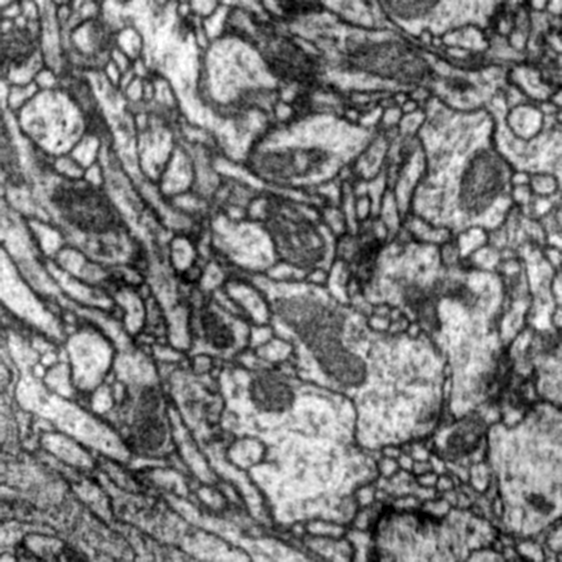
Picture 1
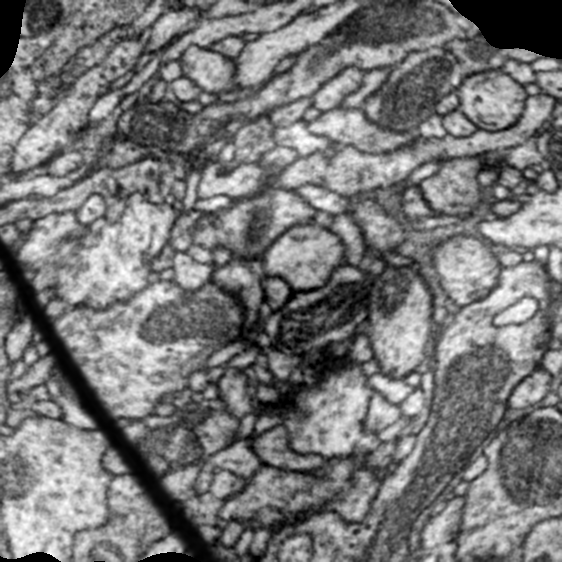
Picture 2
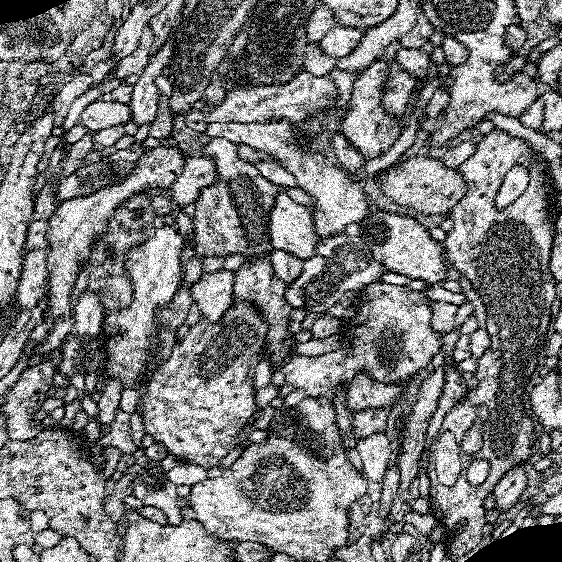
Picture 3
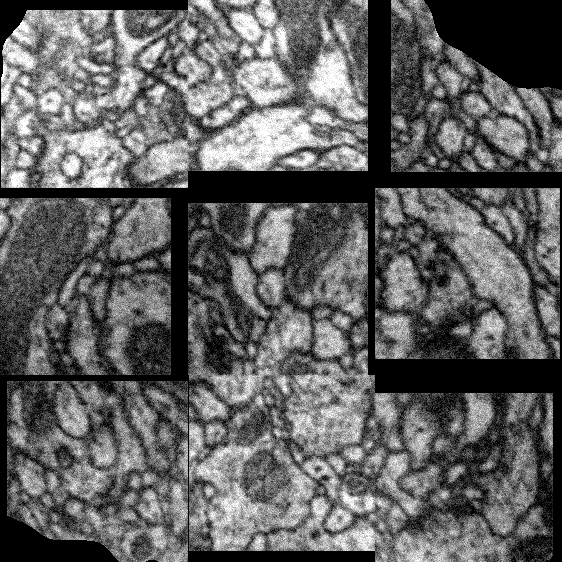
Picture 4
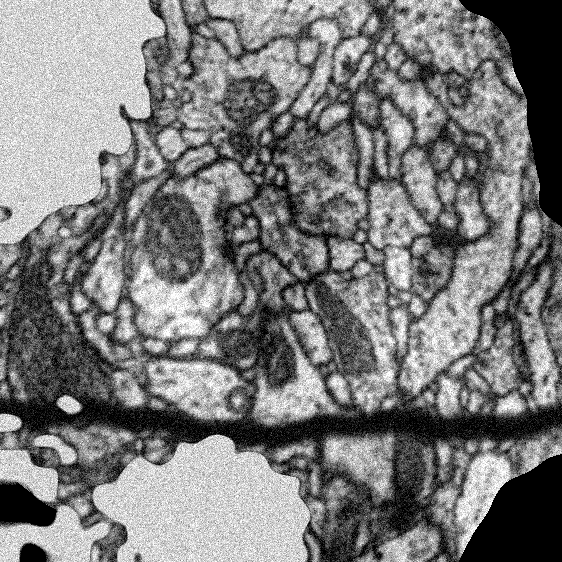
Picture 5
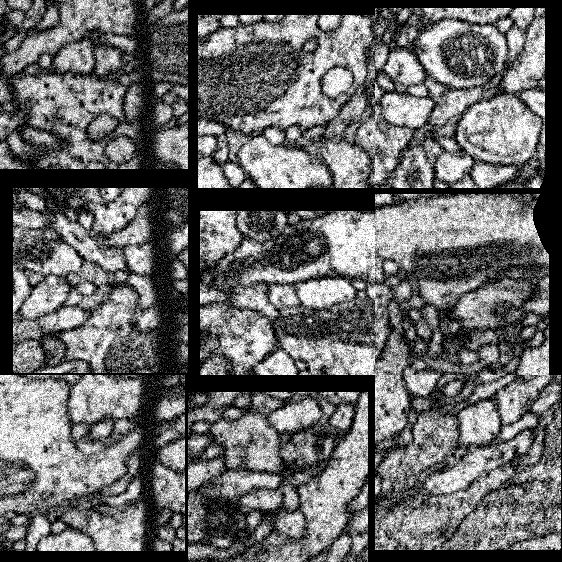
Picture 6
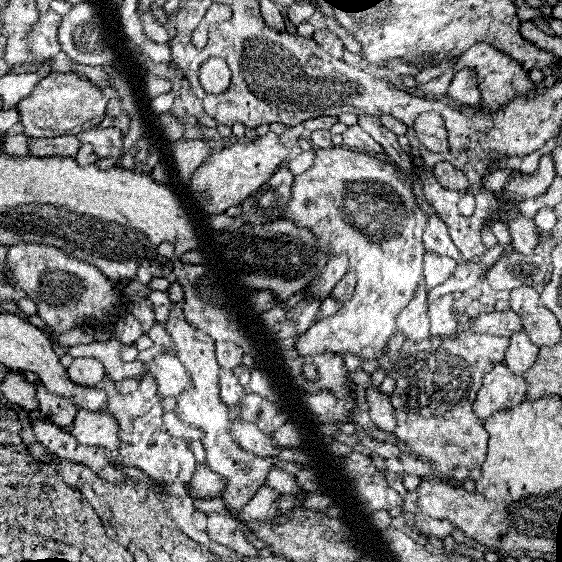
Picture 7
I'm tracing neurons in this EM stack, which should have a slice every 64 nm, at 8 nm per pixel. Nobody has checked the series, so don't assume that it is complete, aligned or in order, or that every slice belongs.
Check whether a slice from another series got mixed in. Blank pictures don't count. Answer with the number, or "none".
none

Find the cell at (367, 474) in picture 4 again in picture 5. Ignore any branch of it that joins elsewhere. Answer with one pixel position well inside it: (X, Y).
(366, 106)

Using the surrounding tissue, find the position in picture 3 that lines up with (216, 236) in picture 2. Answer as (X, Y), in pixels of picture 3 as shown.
(225, 231)

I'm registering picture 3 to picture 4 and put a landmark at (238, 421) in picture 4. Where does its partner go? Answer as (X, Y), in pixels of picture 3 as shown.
(317, 423)

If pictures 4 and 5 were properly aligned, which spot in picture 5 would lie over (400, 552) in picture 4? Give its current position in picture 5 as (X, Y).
(395, 25)

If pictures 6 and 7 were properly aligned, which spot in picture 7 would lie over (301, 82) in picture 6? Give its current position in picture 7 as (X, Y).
(242, 77)

